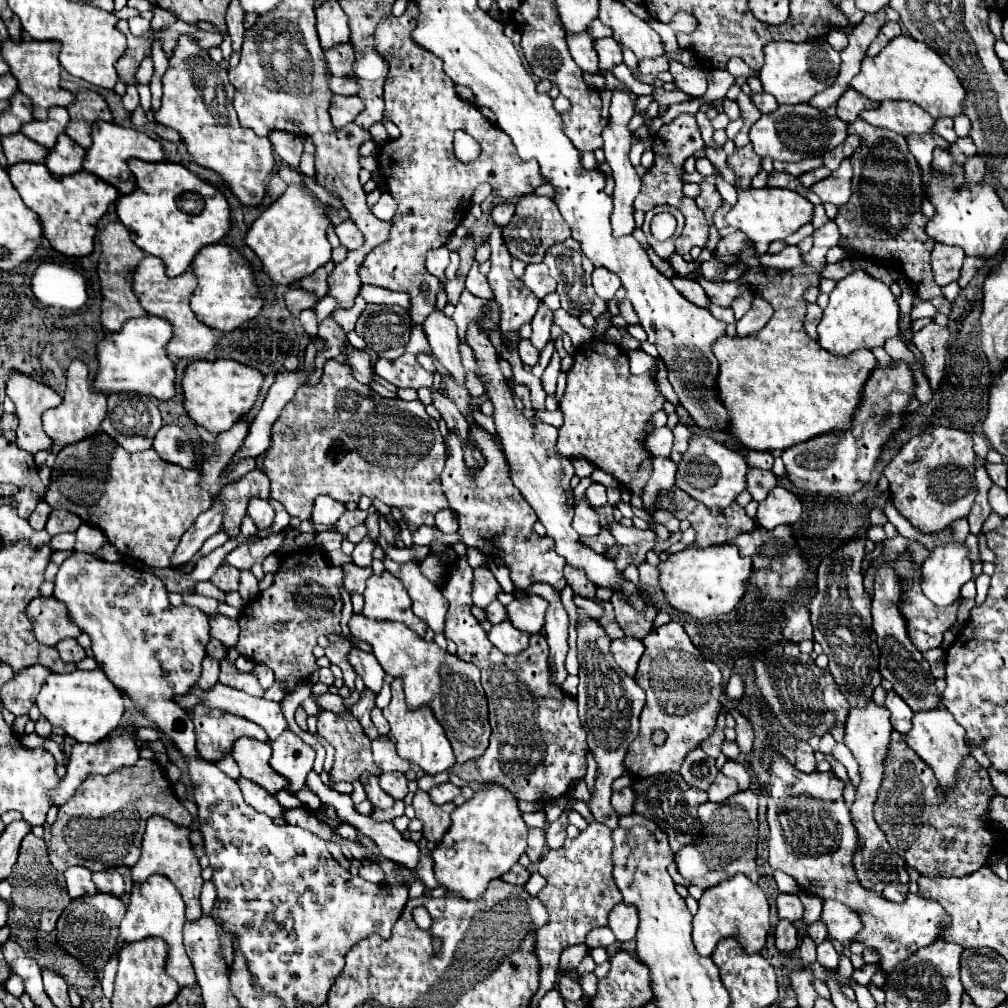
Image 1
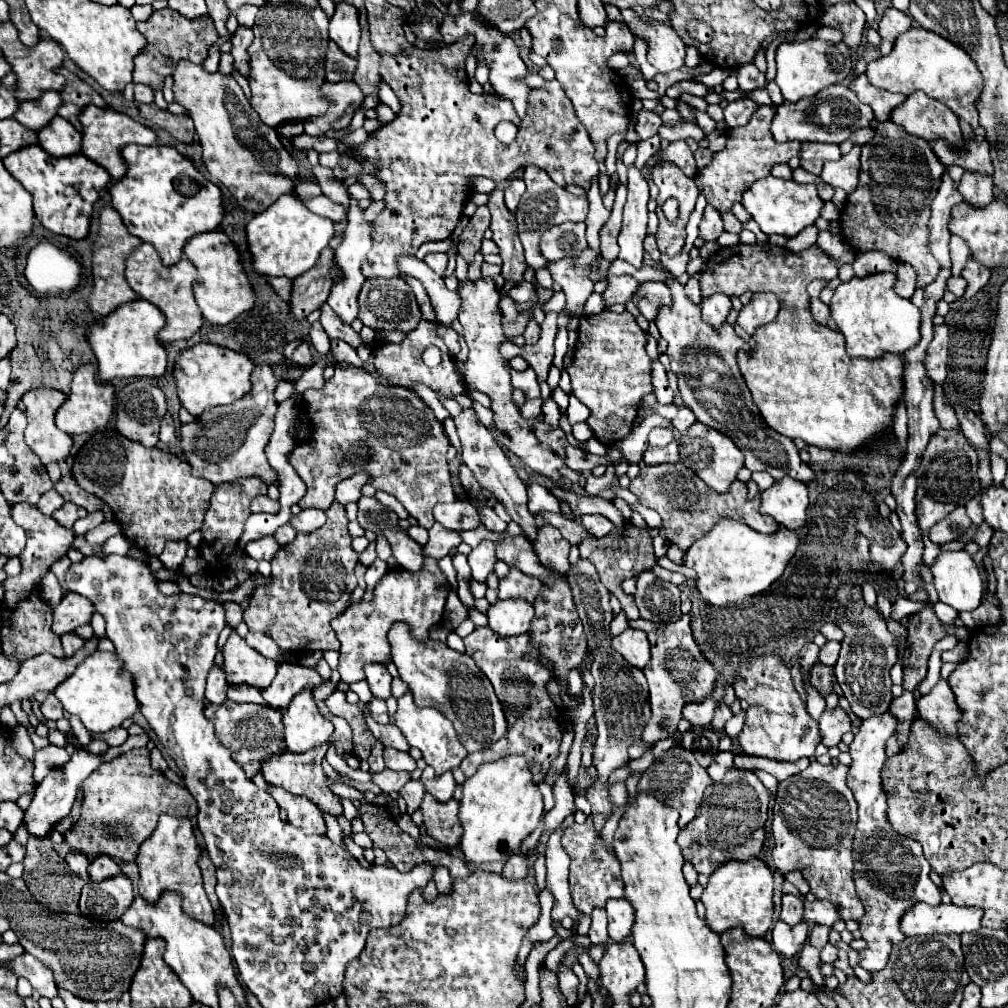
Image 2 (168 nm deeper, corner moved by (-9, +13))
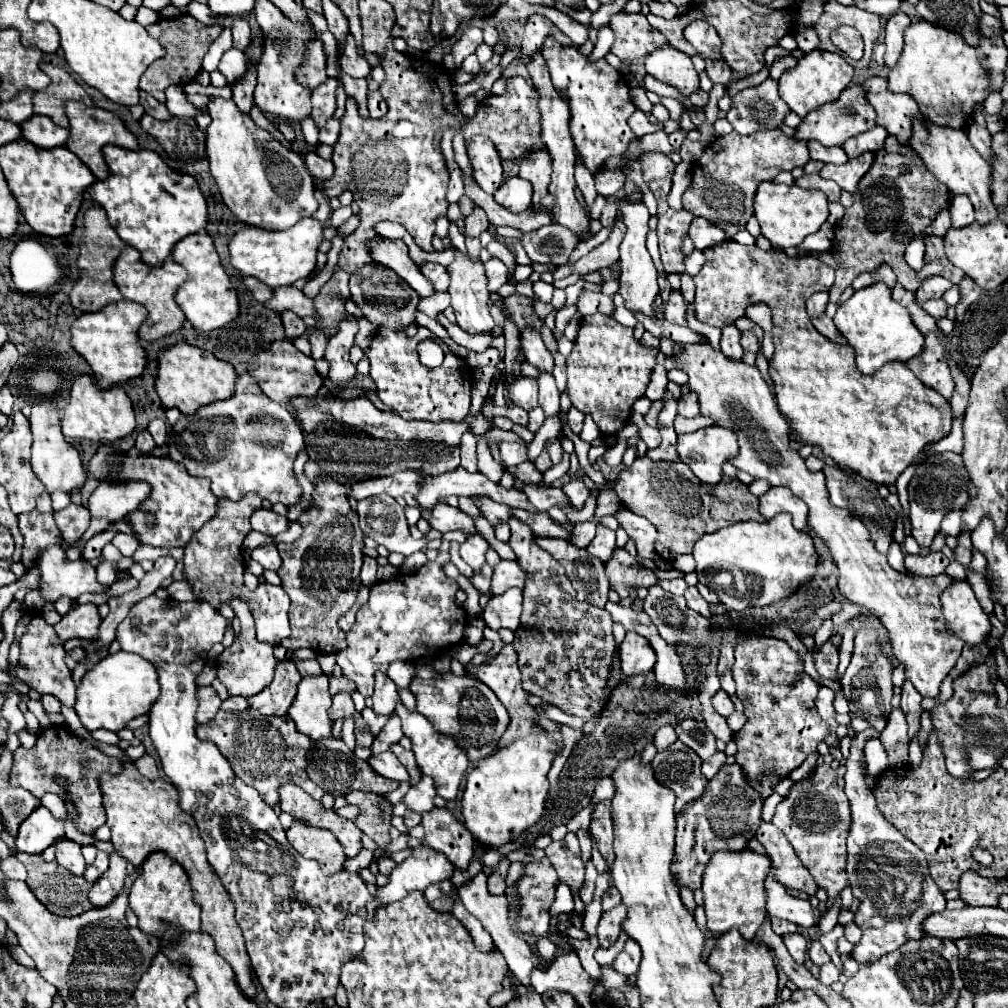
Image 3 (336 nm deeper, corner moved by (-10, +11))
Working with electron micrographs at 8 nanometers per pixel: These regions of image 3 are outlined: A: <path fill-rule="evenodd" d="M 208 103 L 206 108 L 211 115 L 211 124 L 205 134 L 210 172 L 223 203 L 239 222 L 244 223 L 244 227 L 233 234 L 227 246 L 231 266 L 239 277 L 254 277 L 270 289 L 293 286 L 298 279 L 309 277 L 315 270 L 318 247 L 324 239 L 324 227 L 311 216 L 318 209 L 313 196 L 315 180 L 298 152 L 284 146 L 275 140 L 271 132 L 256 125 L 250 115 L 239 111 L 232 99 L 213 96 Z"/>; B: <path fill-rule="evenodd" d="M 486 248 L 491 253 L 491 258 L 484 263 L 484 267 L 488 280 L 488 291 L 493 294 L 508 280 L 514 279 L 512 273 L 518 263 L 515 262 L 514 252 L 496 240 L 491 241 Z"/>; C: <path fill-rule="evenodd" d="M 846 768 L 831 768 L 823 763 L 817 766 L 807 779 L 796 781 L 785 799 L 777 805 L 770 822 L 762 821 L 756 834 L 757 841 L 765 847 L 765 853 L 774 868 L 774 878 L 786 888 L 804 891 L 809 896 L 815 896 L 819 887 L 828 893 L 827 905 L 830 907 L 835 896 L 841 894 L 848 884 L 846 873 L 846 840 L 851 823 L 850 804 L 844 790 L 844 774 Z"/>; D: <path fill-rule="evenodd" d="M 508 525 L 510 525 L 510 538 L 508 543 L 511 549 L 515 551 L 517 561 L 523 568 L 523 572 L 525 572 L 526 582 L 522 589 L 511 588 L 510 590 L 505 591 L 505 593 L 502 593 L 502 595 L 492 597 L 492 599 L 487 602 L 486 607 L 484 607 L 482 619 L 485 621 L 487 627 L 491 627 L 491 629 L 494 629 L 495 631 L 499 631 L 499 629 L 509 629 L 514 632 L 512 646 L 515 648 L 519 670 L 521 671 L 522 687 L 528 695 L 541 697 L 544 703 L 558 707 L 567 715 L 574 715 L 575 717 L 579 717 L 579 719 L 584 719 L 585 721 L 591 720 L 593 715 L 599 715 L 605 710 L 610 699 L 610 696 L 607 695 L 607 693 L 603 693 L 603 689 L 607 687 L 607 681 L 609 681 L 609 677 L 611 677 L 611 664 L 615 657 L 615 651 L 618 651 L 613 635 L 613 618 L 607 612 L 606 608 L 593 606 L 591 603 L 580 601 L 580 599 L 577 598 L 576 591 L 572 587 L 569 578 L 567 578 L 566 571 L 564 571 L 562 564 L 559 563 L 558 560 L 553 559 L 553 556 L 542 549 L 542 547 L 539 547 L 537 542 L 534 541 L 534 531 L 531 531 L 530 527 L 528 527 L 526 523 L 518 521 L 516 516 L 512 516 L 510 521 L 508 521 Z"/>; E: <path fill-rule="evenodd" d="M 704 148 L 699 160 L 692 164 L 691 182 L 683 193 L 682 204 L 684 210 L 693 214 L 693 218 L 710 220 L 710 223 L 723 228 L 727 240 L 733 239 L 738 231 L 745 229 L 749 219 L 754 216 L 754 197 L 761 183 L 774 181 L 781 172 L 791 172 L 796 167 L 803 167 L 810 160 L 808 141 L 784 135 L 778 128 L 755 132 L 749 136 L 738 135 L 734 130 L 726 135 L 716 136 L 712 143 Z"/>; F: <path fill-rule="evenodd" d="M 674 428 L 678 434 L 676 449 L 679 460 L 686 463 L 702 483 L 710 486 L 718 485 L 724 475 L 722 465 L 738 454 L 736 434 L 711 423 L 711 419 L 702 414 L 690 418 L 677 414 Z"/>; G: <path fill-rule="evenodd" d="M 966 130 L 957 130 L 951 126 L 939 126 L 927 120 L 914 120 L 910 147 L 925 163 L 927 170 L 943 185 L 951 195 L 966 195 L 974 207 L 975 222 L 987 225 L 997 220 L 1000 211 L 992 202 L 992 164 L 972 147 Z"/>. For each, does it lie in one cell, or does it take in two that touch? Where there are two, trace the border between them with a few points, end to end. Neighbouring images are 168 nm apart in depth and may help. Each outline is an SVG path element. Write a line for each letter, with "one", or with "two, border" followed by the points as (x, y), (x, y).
A: two, border (311, 217), (300, 218), (289, 228), (282, 230), (271, 231), (250, 225), (244, 226)
B: two, border (491, 256), (495, 256), (505, 265), (509, 279)
C: two, border (770, 822), (784, 834), (792, 846), (794, 854), (818, 887)
D: two, border (522, 589), (523, 599), (519, 624), (518, 628), (513, 631)
E: one
F: two, border (714, 425), (710, 424), (691, 432), (678, 434)
G: one

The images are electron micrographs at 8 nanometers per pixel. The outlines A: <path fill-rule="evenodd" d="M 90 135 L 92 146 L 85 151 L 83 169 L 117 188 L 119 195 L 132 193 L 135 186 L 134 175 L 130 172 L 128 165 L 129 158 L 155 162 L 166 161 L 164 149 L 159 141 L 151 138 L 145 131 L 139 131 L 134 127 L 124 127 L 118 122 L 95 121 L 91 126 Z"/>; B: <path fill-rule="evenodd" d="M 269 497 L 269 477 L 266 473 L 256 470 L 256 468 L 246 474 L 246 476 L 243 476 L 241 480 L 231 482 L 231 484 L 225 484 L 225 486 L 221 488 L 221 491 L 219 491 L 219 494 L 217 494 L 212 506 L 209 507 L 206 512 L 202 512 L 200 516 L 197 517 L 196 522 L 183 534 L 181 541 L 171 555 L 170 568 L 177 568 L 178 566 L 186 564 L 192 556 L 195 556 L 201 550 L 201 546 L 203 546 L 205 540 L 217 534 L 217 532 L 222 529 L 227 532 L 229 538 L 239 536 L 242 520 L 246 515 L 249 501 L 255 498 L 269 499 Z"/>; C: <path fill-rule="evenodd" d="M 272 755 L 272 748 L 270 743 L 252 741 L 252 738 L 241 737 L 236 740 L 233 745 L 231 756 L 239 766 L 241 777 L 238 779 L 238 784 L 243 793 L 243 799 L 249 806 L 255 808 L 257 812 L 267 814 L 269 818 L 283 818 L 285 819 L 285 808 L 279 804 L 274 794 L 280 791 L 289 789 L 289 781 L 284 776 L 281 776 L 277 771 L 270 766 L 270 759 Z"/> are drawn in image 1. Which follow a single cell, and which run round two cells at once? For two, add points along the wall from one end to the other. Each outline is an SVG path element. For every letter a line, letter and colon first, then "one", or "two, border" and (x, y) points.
A: one
B: two, border (215, 500), (223, 507), (222, 528)
C: two, border (241, 777), (254, 781), (273, 795)

